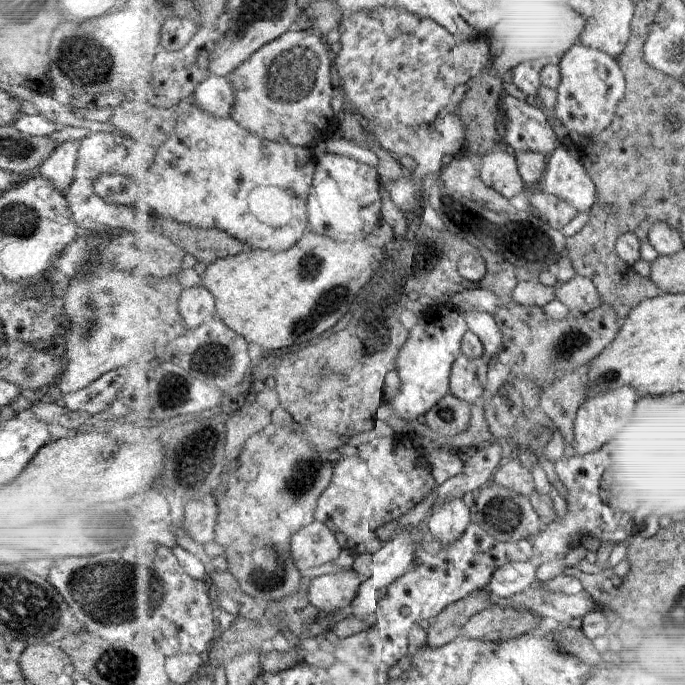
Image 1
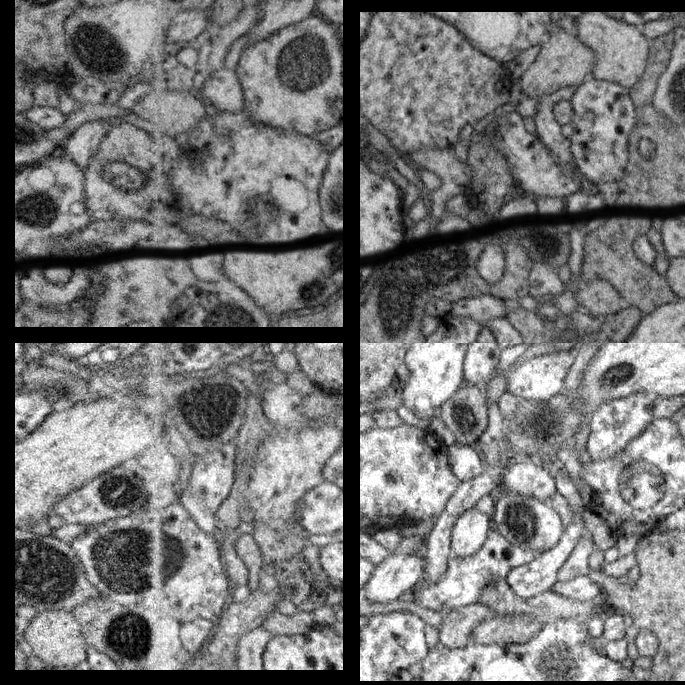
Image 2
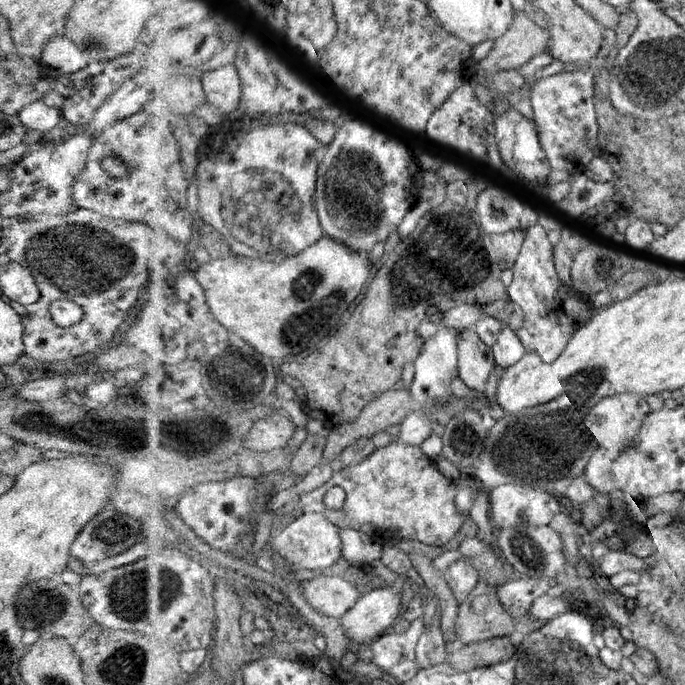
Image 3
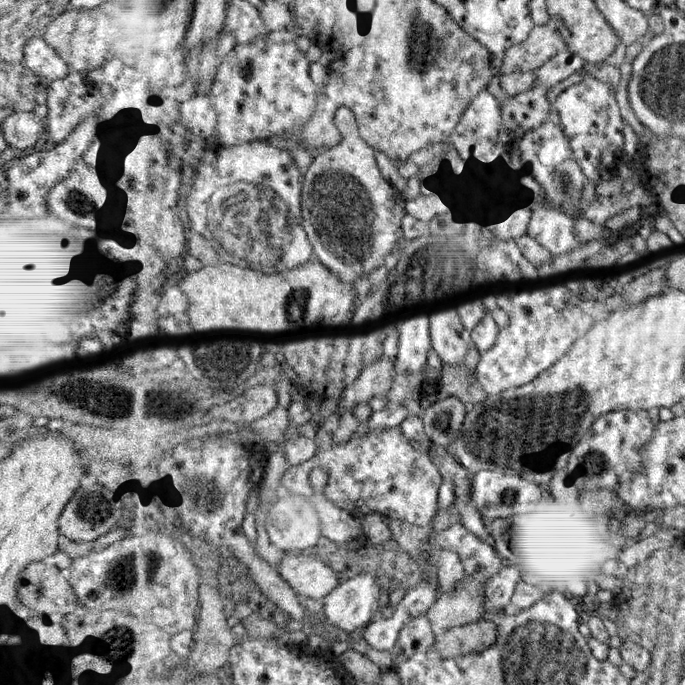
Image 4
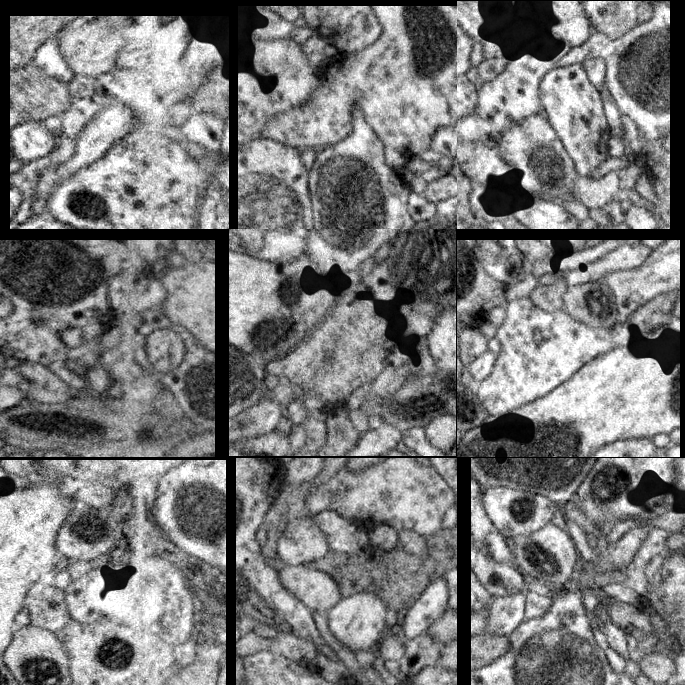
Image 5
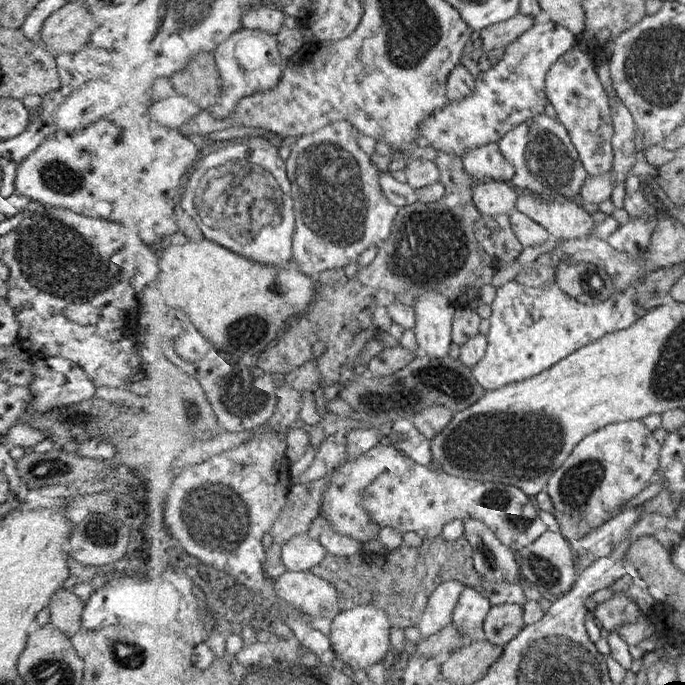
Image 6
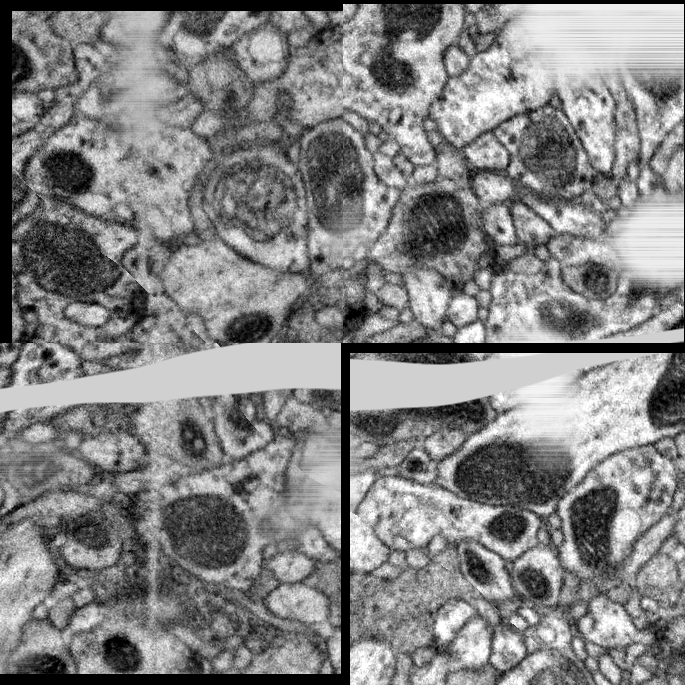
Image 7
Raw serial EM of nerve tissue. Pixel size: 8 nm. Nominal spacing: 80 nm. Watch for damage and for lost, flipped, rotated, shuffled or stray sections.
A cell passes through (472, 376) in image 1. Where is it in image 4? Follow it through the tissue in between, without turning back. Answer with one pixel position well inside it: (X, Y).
(451, 338)

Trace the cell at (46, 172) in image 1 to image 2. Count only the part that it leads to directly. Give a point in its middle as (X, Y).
(84, 143)

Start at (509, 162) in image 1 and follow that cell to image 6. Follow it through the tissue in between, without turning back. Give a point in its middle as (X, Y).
(494, 197)

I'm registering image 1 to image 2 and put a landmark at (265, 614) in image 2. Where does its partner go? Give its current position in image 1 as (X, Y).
(250, 647)

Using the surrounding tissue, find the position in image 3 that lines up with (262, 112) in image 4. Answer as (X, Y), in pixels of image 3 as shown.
(286, 82)

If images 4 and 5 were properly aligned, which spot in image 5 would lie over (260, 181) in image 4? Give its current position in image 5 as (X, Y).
(267, 174)

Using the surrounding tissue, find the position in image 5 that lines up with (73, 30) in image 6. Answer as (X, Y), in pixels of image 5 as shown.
(96, 53)

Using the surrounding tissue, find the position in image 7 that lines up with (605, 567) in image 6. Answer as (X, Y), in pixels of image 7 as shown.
(593, 579)

